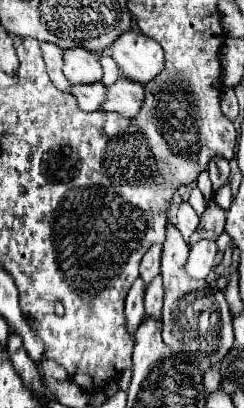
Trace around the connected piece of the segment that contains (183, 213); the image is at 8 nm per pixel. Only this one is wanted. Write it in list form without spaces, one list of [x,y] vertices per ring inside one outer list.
[[[183,203],[183,205],[177,209],[175,227],[181,231],[183,239],[188,243],[191,233],[197,229],[197,213],[193,211],[193,207],[191,207],[189,203]]]

